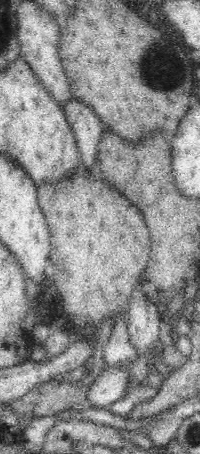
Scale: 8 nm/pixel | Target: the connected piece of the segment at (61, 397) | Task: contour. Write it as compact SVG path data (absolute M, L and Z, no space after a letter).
M76 382L72 383L40 383L34 388L30 389L22 398L17 399L18 413L23 420L33 420L36 418L44 417L44 416L54 416L54 414L58 414L58 412L62 412L65 408L72 407L75 412L78 412L78 409L85 409L89 406L89 402L85 399L86 389L87 387L80 387L80 385L76 385Z

